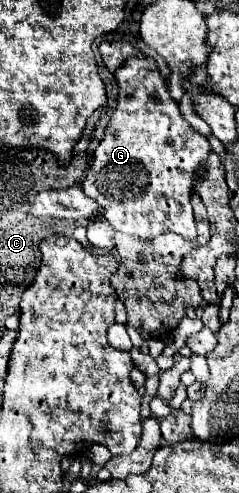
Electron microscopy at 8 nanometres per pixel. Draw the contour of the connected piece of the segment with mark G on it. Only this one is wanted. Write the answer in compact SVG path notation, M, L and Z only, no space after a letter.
M132 57L128 59L128 63L124 63L124 67L116 69L114 77L118 81L118 105L104 131L102 143L94 151L92 167L86 173L82 189L88 197L96 199L102 205L104 217L120 233L150 239L160 233L174 231L186 241L190 241L192 245L196 245L196 225L194 225L190 195L192 195L194 173L200 161L206 159L210 153L208 139L196 133L184 121L178 103L168 95L166 81L160 75L160 69L156 67L154 59Z

